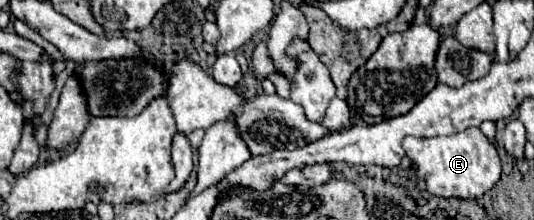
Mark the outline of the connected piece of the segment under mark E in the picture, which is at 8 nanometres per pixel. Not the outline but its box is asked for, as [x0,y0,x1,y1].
[402,127,500,199]

